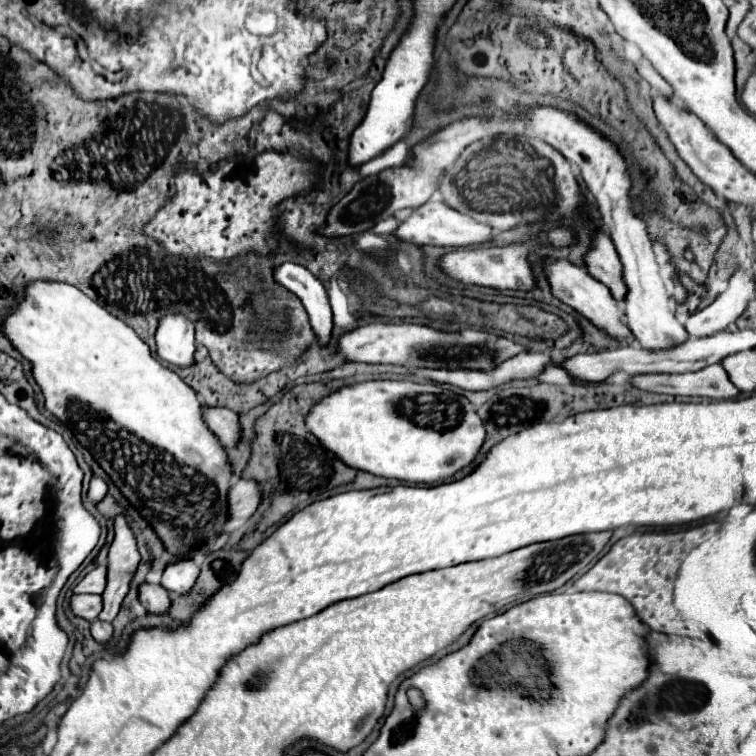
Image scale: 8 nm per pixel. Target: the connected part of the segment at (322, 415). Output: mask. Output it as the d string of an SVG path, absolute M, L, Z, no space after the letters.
M372 380L320 401L306 419L308 431L346 465L408 483L442 483L480 453L486 431L472 403L436 383Z

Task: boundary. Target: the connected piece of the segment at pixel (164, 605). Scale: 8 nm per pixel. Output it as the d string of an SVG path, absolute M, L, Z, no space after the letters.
M140 585L140 603L150 615L166 615L170 607L170 593L160 585Z

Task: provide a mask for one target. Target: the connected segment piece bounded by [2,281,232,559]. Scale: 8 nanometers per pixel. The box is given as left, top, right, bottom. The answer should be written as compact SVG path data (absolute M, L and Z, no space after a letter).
M34 281L26 291L26 301L4 323L6 337L32 363L34 379L46 397L46 409L72 429L130 505L152 525L164 549L176 559L188 557L194 547L202 549L206 545L202 531L212 523L218 527L228 521L232 469L224 445L202 421L198 393L174 371L158 363L134 329L74 285Z

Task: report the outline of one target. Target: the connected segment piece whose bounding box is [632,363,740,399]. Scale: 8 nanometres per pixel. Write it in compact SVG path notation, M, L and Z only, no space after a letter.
M720 363L708 365L696 373L682 375L636 375L632 385L644 391L668 393L668 395L690 395L690 397L708 397L708 399L732 399L740 391L730 383L724 367Z

